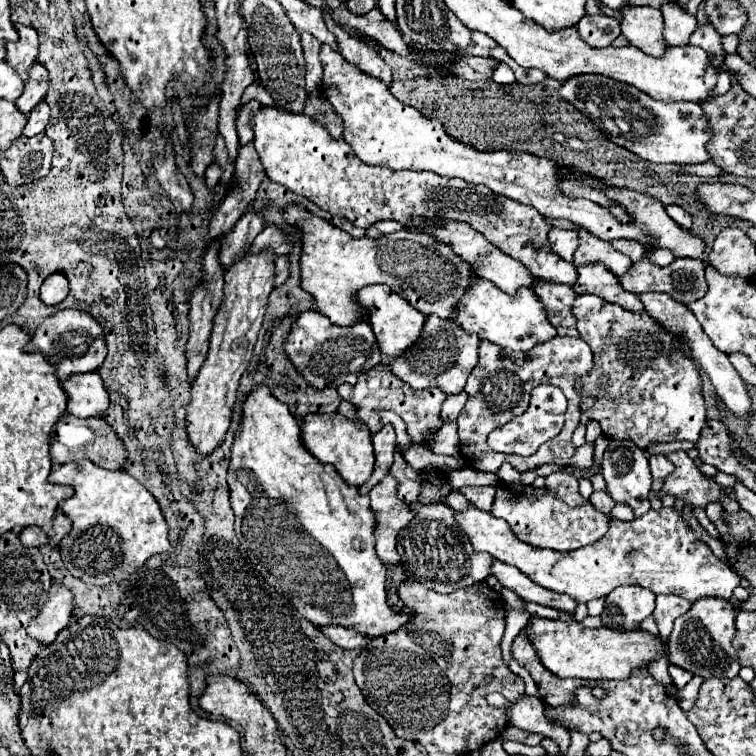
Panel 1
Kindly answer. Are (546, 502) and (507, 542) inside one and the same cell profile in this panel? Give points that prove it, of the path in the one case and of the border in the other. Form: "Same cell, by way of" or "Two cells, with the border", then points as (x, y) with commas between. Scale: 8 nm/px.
Two cells, with the border (490, 512), (496, 518), (506, 520), (516, 538), (526, 544), (530, 544), (530, 546), (557, 550), (558, 552), (573, 552), (577, 550)

